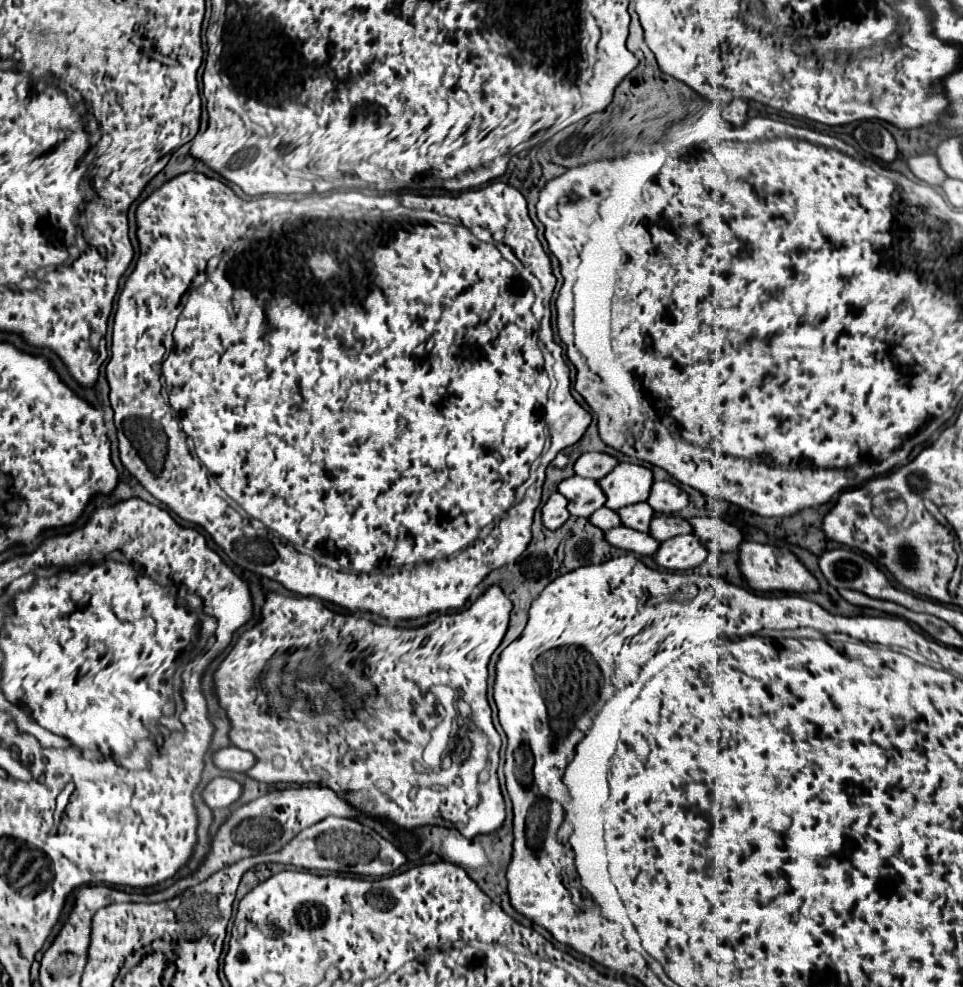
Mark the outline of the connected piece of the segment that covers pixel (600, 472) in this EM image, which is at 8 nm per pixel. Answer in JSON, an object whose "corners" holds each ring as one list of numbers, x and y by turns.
{"corners":[[587,452,581,454,579,460,575,462,575,472,579,476,585,478,593,478,593,480,601,480,605,478,615,466,617,466,617,458,605,454,605,452]]}

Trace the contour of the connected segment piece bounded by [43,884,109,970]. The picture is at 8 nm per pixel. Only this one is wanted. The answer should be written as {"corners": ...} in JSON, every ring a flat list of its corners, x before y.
{"corners":[[81,886,77,890,77,902,69,920,65,922,65,926,61,928,61,932,57,934,43,958,57,958,65,952,71,952,77,956,75,970,83,970,87,962,87,950,91,944,91,920,95,912,107,904,109,894,105,892,105,886]]}

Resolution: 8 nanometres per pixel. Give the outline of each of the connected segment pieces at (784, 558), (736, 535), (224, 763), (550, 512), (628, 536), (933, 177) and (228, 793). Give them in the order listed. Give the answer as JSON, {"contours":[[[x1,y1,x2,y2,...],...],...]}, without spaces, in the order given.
{"contours":[[[743,542,739,546,739,570,749,582,749,586,757,592,819,592,817,578,809,572,809,568,789,550,771,544,757,544,757,542]],[[703,516,703,518,691,518,693,532,699,536,699,540,711,550,711,552,733,552,741,540,743,534,737,526,725,522,723,518]],[[235,746,229,748,221,748,219,752,213,754,213,762,221,768,221,770,229,770,229,772,247,772,257,764,255,754,251,754,249,750,241,750]],[[561,492,551,494,551,498,549,498,547,504,543,506,543,524,545,524,549,530,557,530,567,518,569,518,567,498,565,498]],[[625,526,609,530,607,540,611,540,611,544,615,544,617,548,623,548,641,556,653,556,659,550,659,542,653,540,651,534,643,534,639,530,625,528]],[[919,154,919,156,909,158,907,162,909,162,911,172,919,180,923,180,923,182,927,182,931,186,941,186,947,180,947,174,943,172,943,168,941,168,935,154]],[[215,778,207,784,203,792,203,800,211,810,229,808,235,804,243,794,243,784,233,778]]]}

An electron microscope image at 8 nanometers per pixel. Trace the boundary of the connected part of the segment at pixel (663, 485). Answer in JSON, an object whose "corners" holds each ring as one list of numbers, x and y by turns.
{"corners":[[661,480,655,482,651,488,651,496,647,500,651,504,651,508,655,512,663,512,663,514,673,514,683,510,689,504,689,496,673,482,669,480]]}

